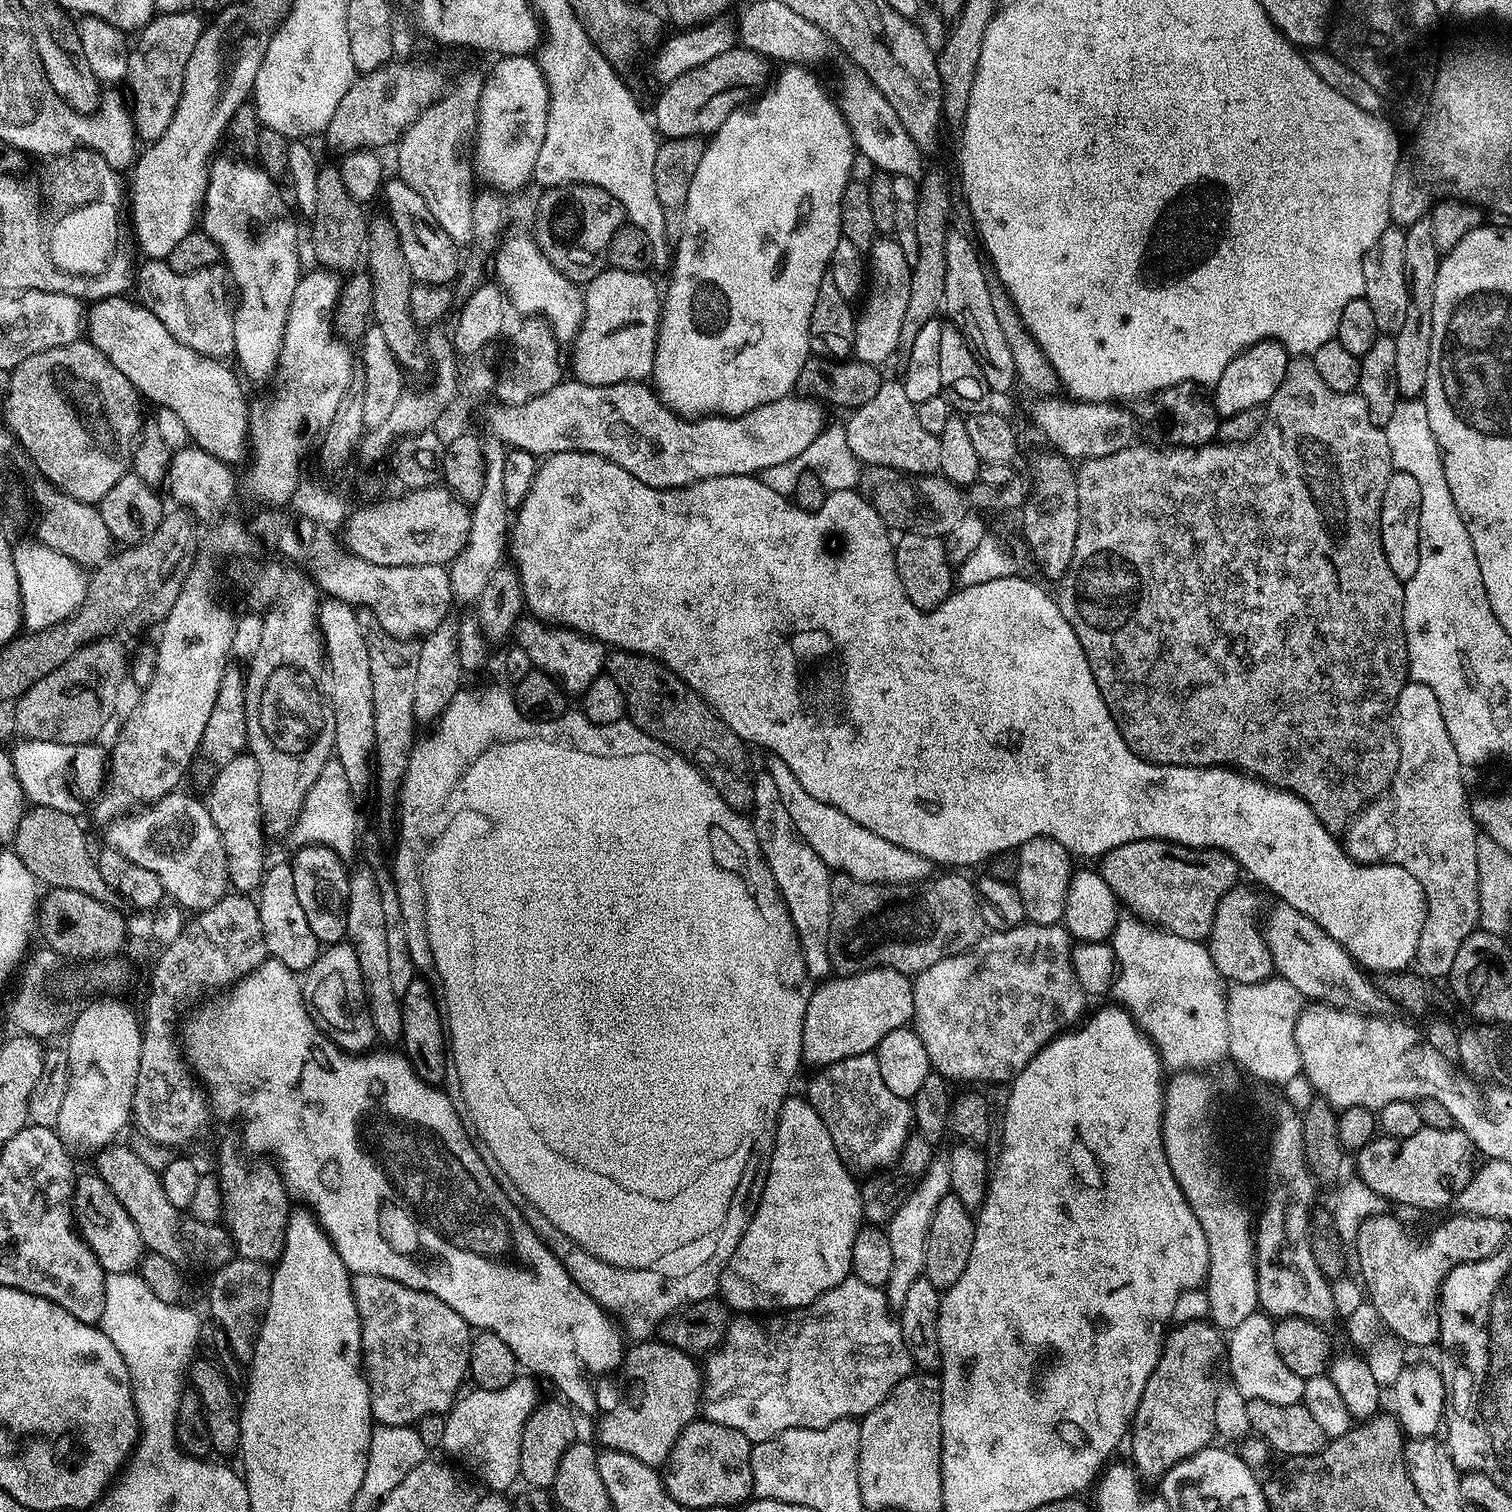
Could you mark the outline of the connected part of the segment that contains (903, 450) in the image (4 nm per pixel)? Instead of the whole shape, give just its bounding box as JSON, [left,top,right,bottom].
[843,379,942,476]

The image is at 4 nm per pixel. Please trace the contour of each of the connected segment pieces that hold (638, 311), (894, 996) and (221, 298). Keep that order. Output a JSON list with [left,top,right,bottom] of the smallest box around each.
[[570,266,662,386],[802,968,913,1070],[135,259,236,357]]

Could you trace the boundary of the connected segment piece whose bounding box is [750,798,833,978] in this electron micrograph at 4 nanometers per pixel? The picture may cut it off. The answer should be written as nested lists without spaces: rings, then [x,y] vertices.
[[[757,799],[750,809],[750,819],[754,834],[758,838],[758,846],[774,874],[774,882],[778,886],[780,897],[784,899],[788,916],[796,928],[807,975],[812,978],[827,977],[833,971],[832,961],[828,959],[832,917],[830,886],[833,873],[822,862],[822,858],[814,854],[814,850],[804,841],[802,834],[798,834],[794,822],[790,822],[790,813],[787,812],[786,806],[782,806],[780,800]]]

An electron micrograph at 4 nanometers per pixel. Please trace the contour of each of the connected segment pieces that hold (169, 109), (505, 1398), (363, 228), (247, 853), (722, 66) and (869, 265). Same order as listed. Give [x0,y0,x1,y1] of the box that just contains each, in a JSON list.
[[128,12,205,141],[441,1374,540,1492],[312,167,368,274],[206,754,264,894],[654,46,765,140],[852,234,912,366]]

